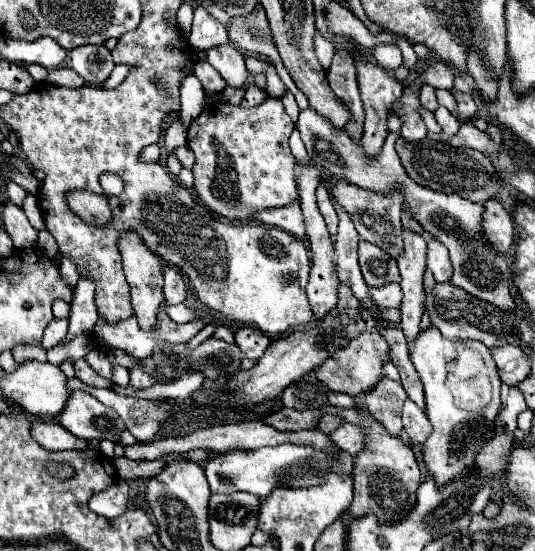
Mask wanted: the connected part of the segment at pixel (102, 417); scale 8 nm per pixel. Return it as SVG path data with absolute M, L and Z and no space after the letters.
M83 390L69 392L65 408L57 416L57 420L63 428L83 440L109 438L117 442L121 432L125 430L125 424L117 416L117 412L105 408L97 398Z

